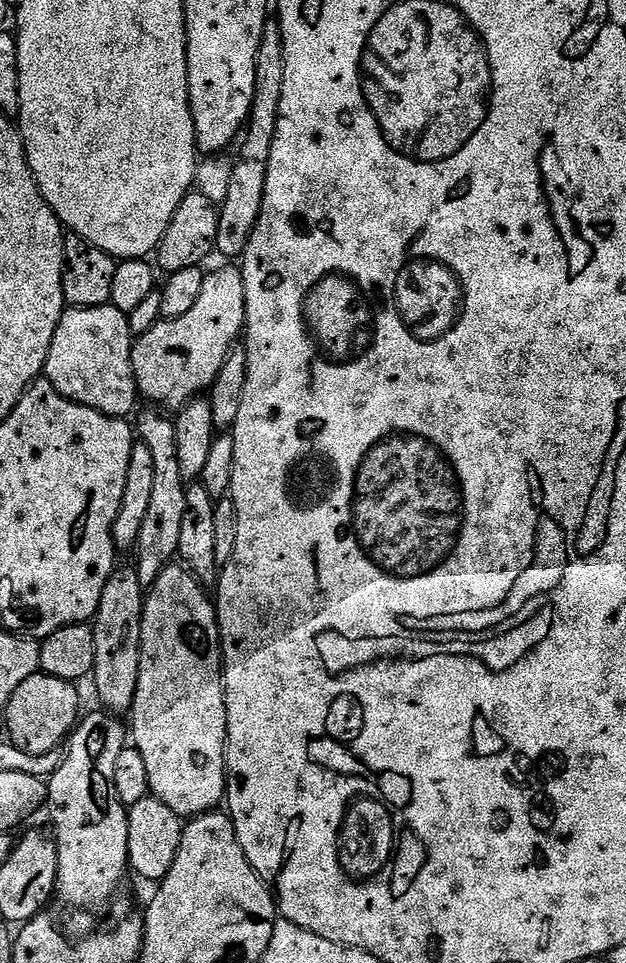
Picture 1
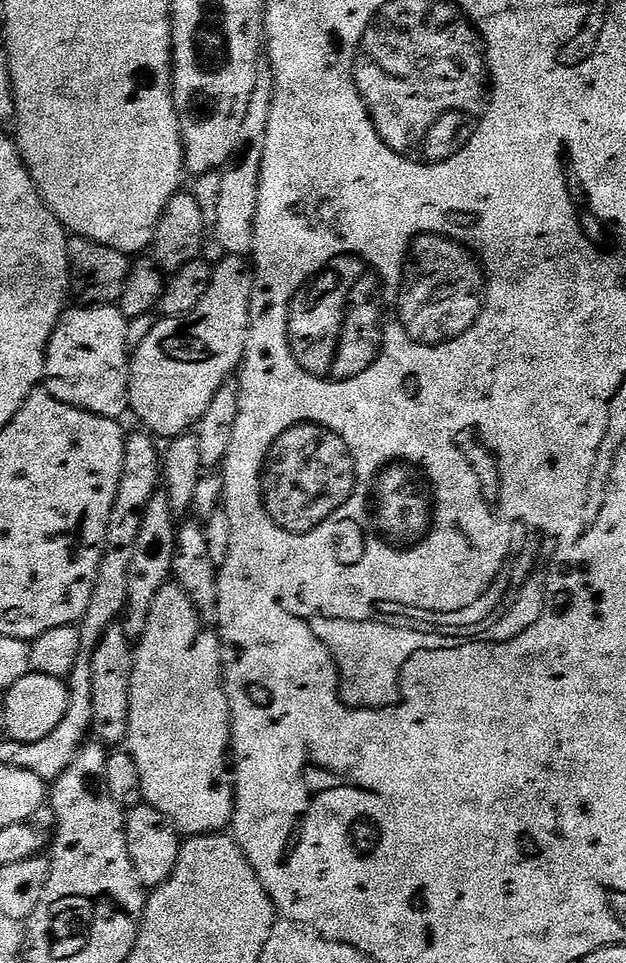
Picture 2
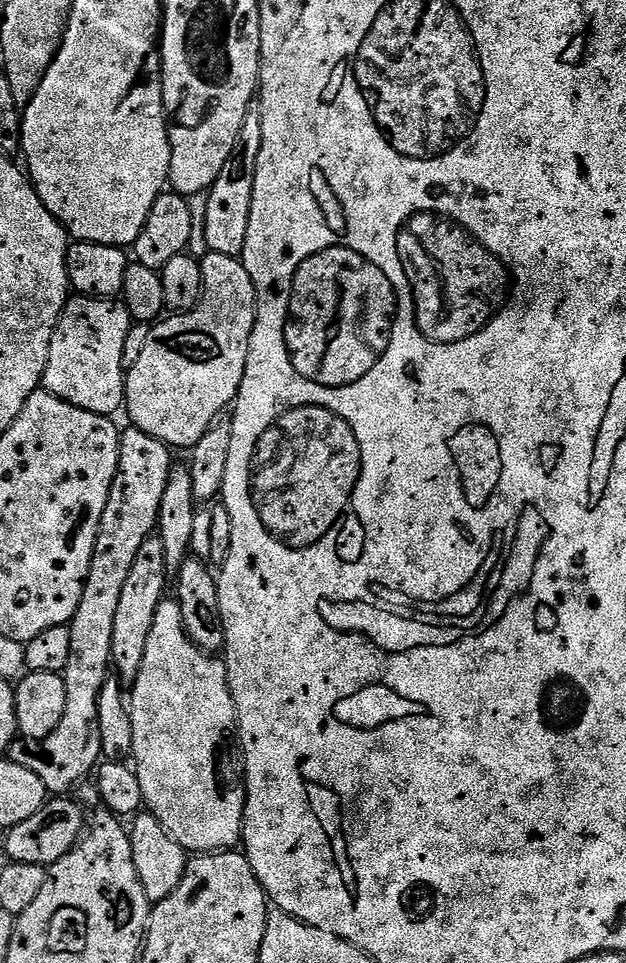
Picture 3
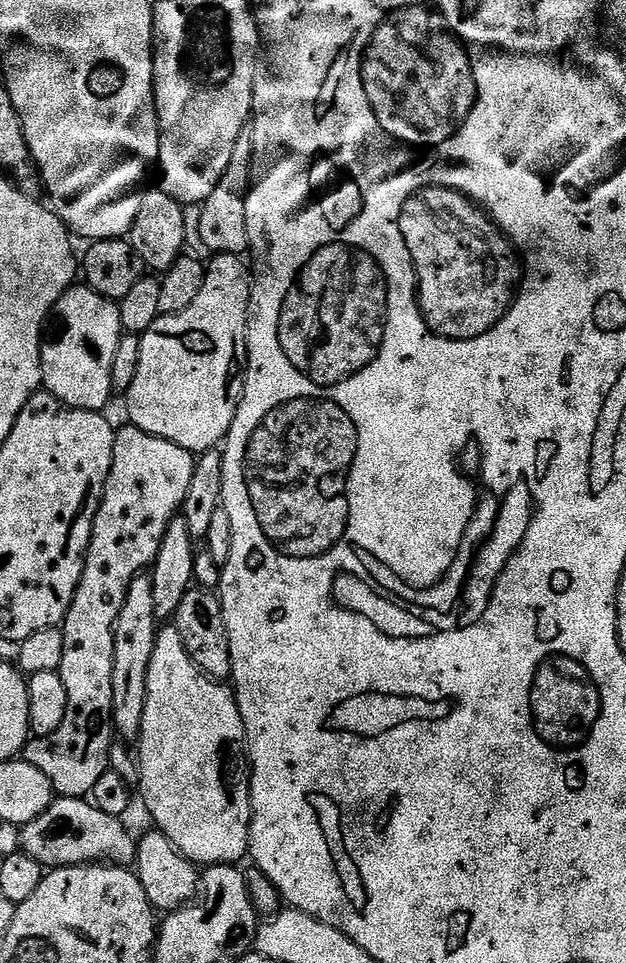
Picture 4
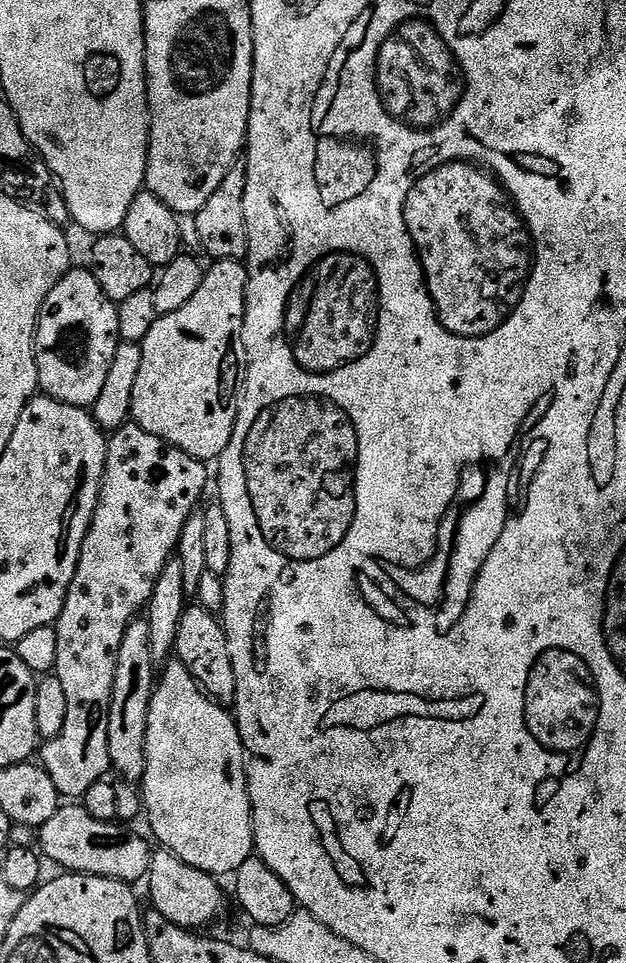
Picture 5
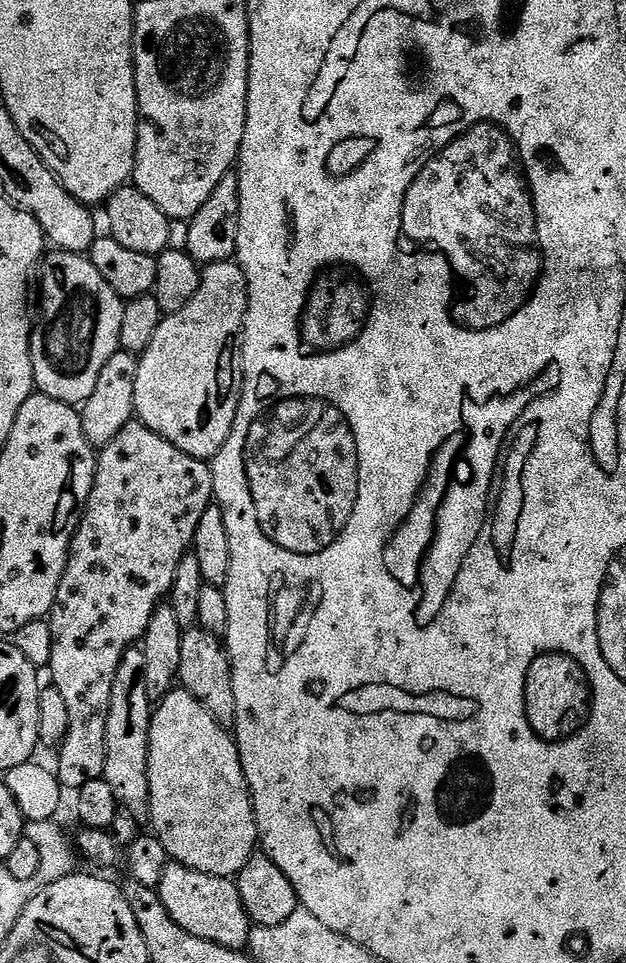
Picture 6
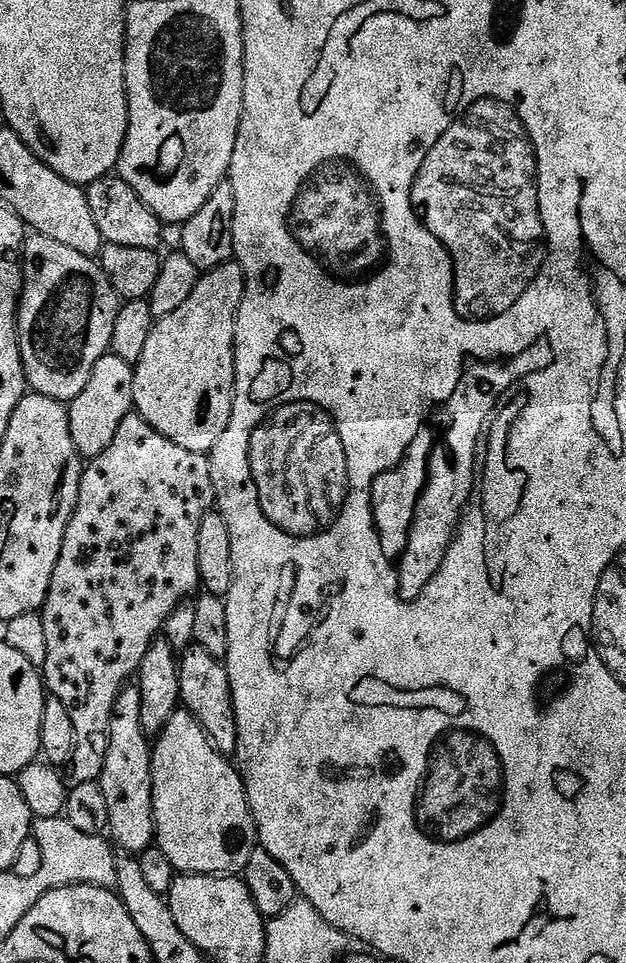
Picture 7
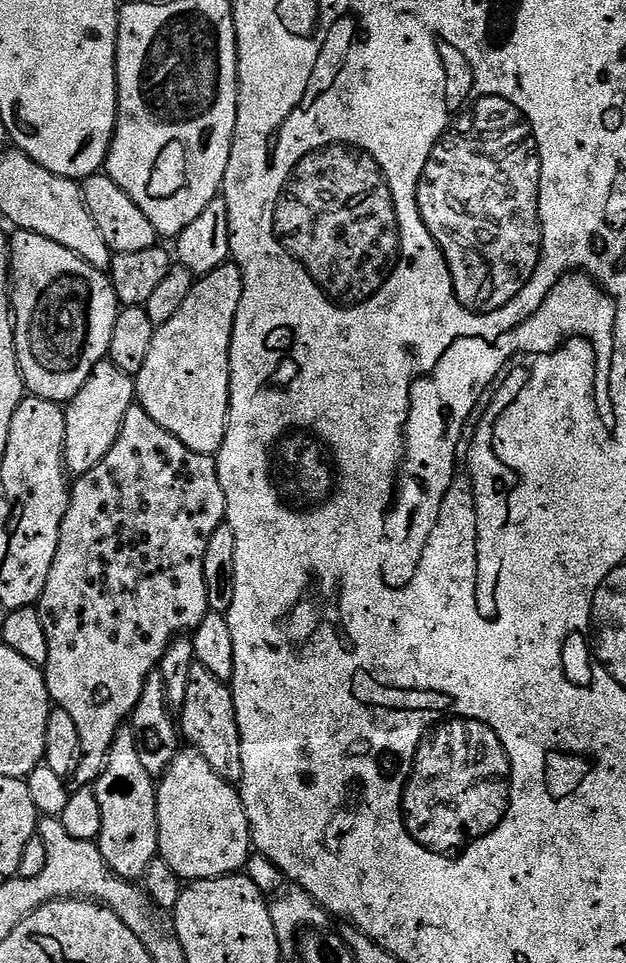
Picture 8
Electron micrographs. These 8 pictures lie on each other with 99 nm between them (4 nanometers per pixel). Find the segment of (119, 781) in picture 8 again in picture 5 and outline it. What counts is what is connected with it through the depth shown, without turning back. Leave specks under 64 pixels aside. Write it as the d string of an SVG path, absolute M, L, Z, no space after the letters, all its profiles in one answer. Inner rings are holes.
M137 618L126 630L122 646L118 646L118 662L114 674L114 690L110 706L110 762L128 782L140 782L146 770L146 726L148 703L152 700L154 685L158 680L158 662L150 646L150 626L147 619Z

